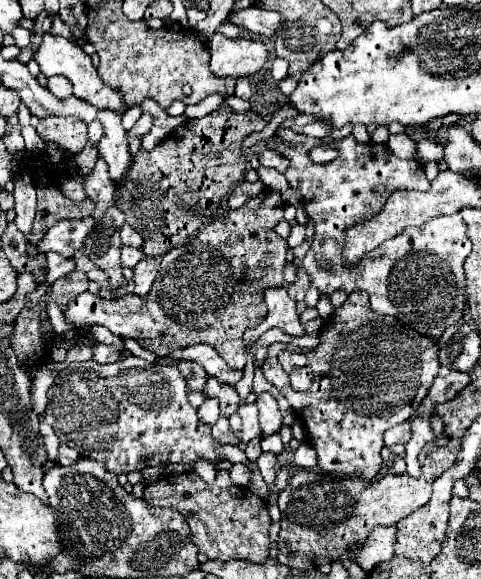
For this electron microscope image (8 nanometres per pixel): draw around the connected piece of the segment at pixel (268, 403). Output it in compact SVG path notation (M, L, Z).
M259 393L257 395L257 407L259 407L259 423L263 429L263 435L273 435L281 429L281 415L277 401L271 393Z

